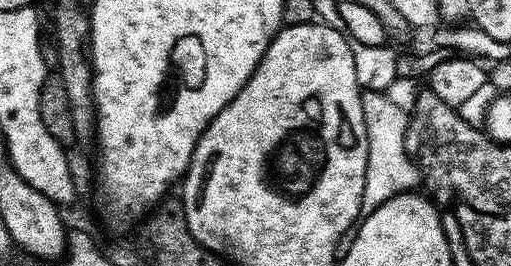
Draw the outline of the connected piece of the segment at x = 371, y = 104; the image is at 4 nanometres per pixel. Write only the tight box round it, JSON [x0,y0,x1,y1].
[362,88,420,215]

